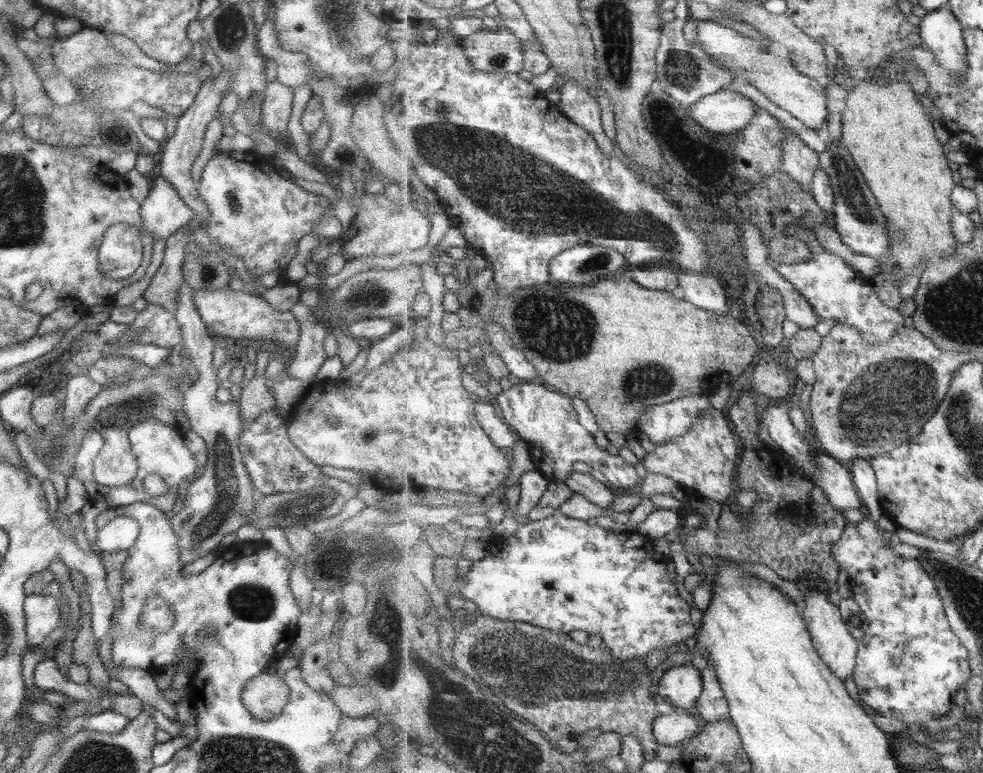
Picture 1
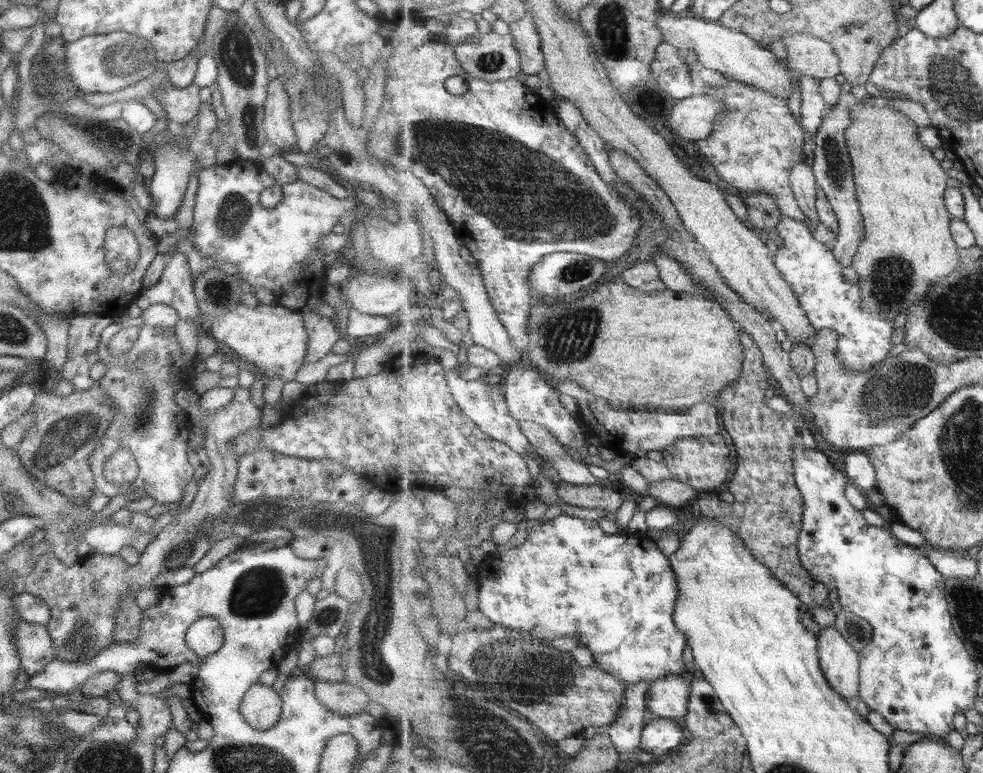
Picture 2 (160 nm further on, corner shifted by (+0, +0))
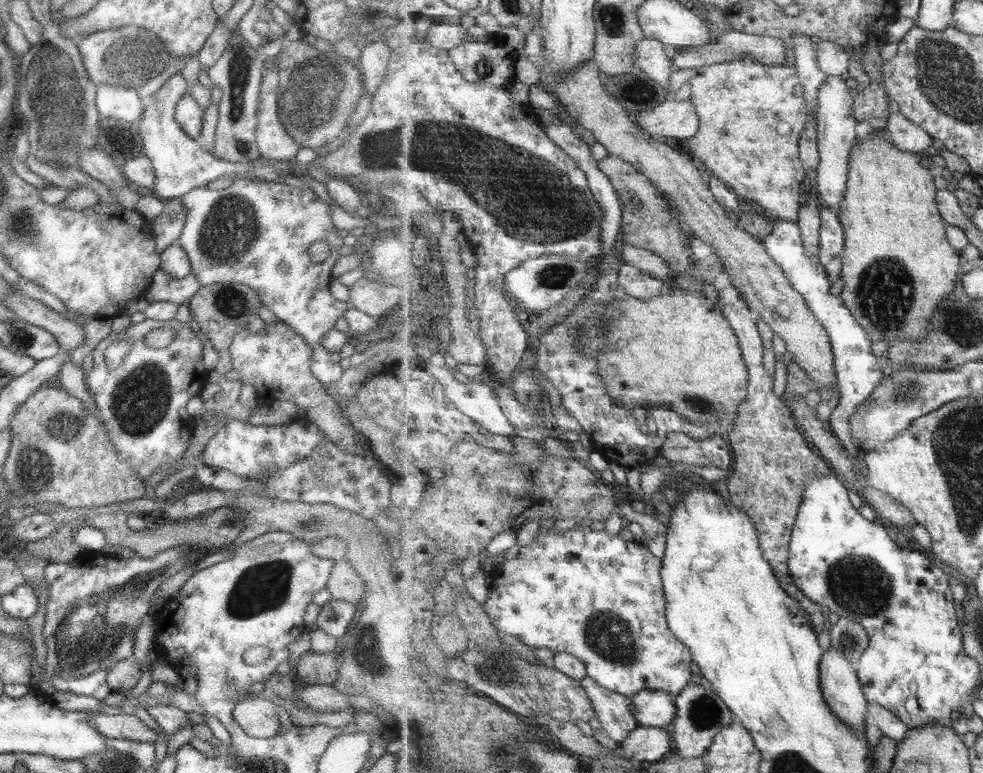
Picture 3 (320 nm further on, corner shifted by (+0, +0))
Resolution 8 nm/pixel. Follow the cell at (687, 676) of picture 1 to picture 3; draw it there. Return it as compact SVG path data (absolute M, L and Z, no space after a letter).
M642 690L631 695L634 715L641 727L663 728L671 726L677 714L675 694L662 690Z

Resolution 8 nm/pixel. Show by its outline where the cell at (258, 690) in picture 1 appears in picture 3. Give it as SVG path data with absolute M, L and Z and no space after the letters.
M246 694L242 702L233 705L232 719L247 736L264 739L275 735L279 730L276 711L277 706L267 698L258 694Z

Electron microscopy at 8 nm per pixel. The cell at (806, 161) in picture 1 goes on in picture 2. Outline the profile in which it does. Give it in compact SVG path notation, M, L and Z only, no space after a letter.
M803 160L803 163L798 164L792 171L791 184L794 188L794 195L807 217L806 223L815 234L820 218L817 206L819 186L814 168Z

